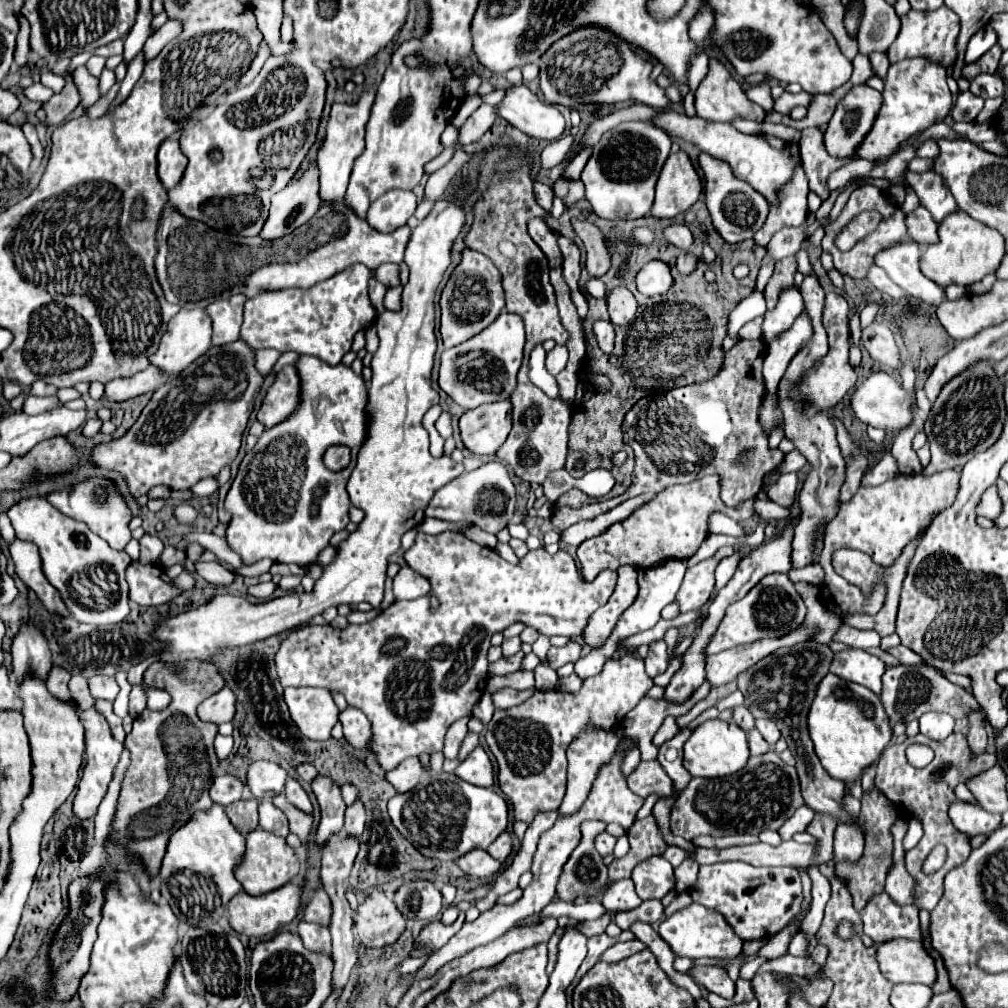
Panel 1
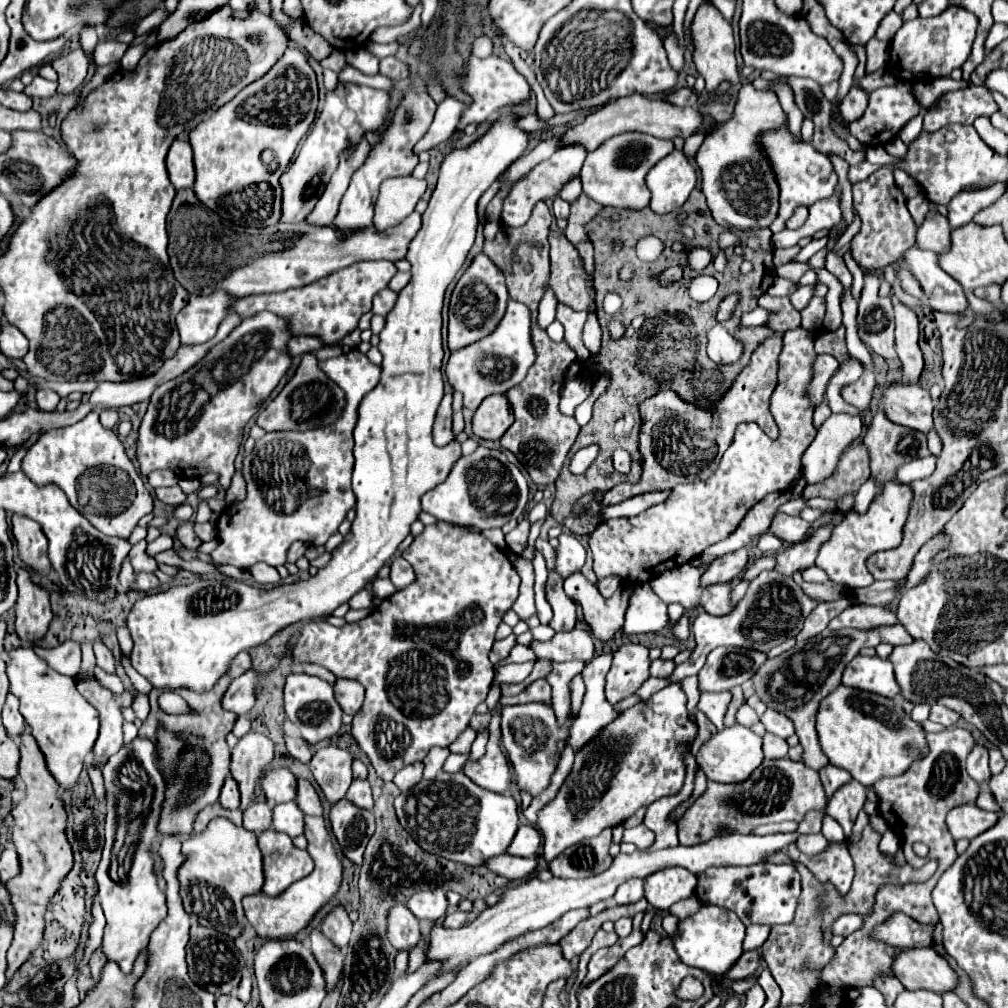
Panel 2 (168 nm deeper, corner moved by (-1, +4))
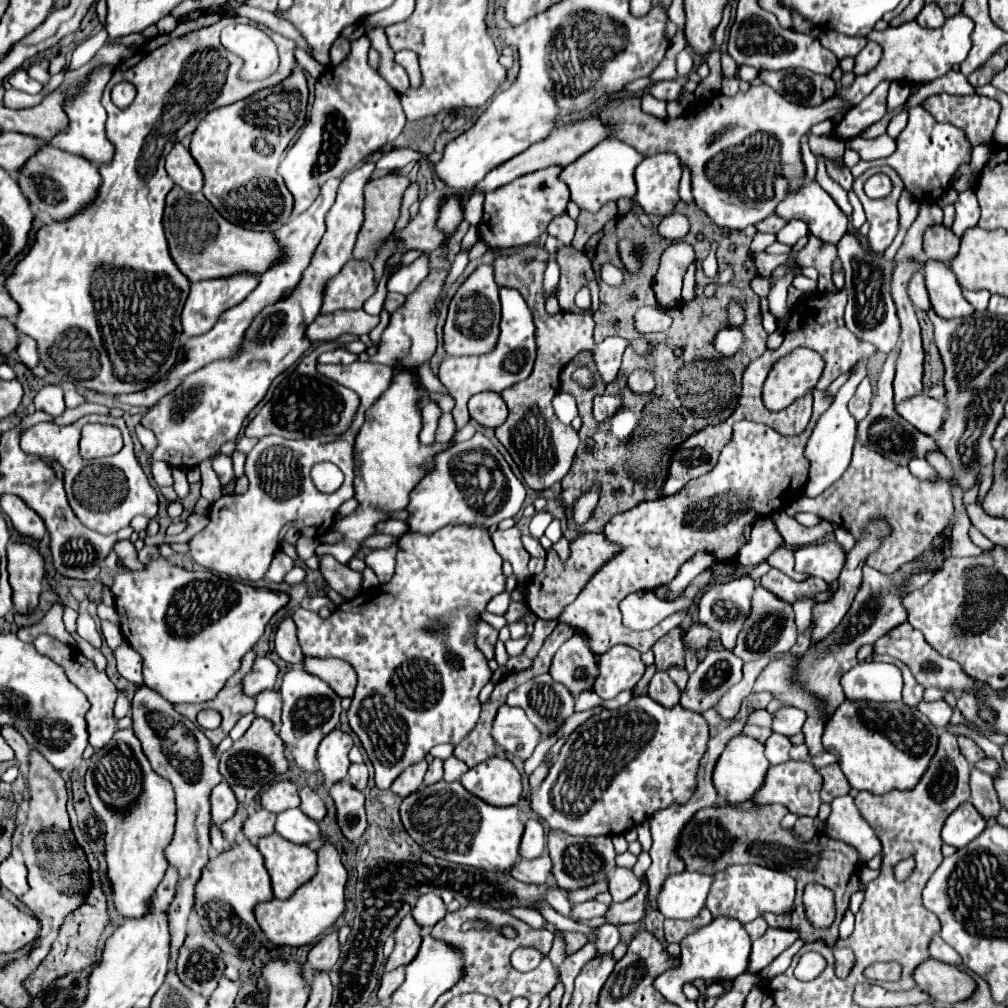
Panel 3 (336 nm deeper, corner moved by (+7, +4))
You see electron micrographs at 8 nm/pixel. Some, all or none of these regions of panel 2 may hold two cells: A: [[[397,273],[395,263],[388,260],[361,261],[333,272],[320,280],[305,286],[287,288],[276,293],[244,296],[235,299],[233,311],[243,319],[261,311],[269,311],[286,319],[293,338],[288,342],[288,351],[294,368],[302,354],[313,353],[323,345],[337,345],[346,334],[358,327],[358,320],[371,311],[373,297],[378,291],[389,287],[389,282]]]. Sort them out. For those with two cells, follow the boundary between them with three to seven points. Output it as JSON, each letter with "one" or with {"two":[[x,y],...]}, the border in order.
{"A":{"two":[[293,336],[299,334],[316,335],[323,344]]}}

